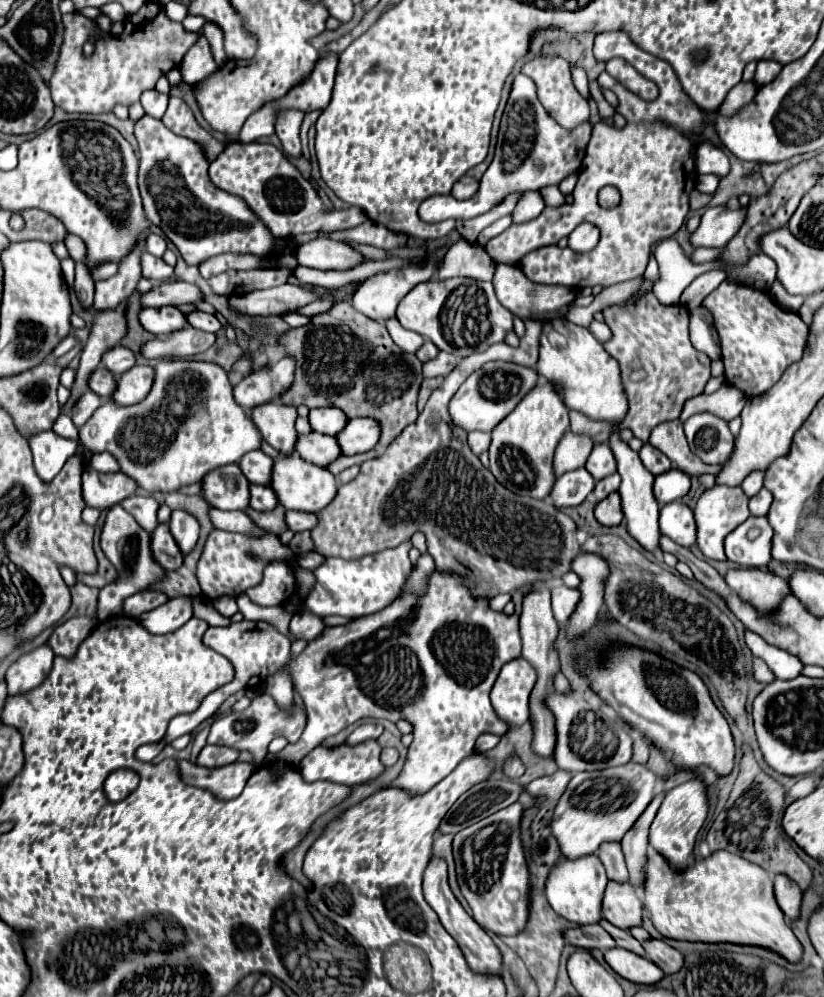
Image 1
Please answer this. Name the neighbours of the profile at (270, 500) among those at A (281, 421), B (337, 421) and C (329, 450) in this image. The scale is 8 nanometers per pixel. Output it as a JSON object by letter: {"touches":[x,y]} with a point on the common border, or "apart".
{"A":"apart","B":"apart","C":"apart"}

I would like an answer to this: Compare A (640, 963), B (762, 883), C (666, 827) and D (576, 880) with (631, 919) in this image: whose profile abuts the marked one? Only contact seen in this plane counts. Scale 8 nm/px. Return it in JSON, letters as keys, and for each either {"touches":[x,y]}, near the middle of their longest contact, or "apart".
{"A":"apart","B":{"touches":[640,899]},"C":"apart","D":{"touches":[602,898]}}

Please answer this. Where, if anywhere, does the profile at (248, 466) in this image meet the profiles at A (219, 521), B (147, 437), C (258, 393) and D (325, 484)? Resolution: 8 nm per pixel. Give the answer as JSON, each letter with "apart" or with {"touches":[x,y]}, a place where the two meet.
{"A":"apart","B":{"touches":[246,453]},"C":"apart","D":{"touches":[271,472]}}

